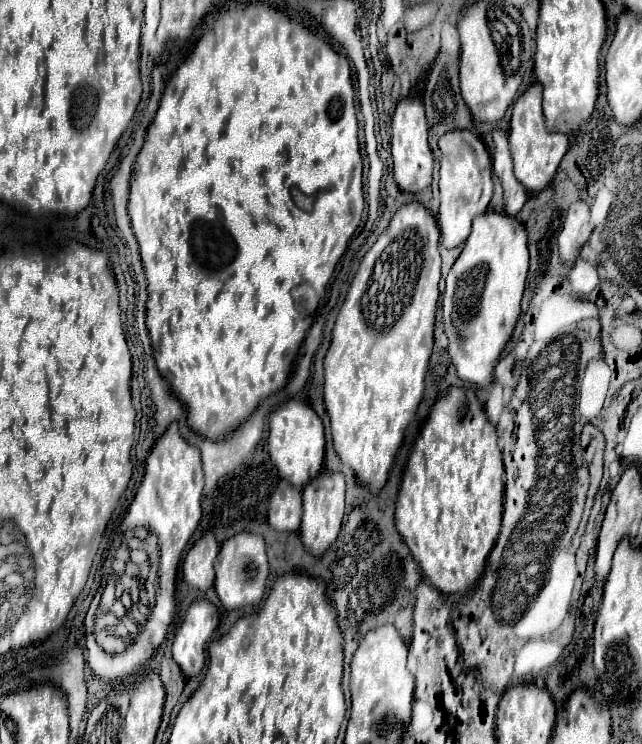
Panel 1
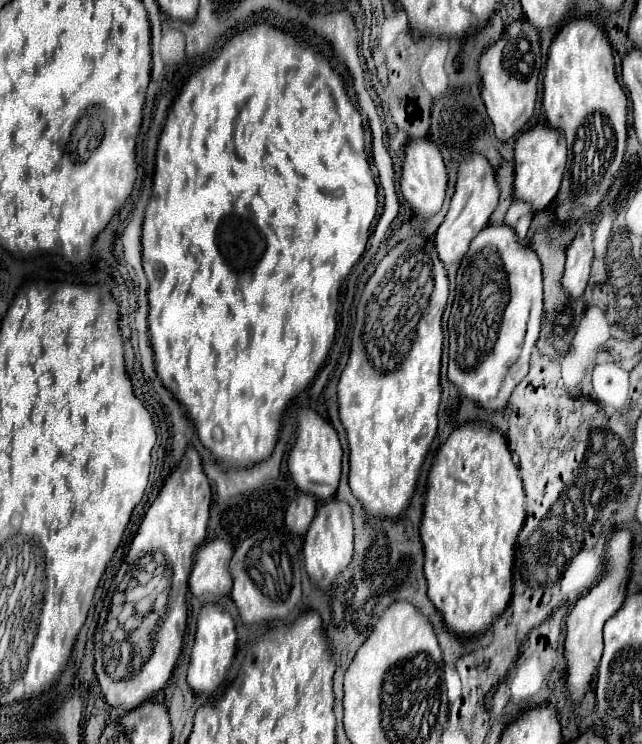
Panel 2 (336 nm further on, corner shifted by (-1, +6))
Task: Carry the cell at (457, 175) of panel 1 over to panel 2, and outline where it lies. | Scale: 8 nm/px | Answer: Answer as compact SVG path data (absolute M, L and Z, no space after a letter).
M471 155L469 159L465 159L465 163L461 163L457 173L457 187L451 199L449 213L435 235L435 247L445 267L455 265L465 257L471 239L489 223L489 217L497 207L497 199L499 199L499 187L495 181L495 171L489 165L489 161L483 155Z

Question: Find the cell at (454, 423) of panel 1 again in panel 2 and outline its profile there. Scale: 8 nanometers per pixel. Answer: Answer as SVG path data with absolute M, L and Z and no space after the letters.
M465 423L457 427L441 445L437 461L429 473L421 541L425 549L425 577L429 599L443 615L445 625L455 635L481 635L507 609L513 591L513 553L517 535L525 523L525 493L519 469L513 463L507 439L485 423Z

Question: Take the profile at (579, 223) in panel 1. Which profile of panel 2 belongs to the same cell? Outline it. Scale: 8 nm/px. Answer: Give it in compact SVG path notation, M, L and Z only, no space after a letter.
M583 225L567 249L567 263L563 275L563 289L575 299L585 293L591 261L593 261L593 231L591 225Z

